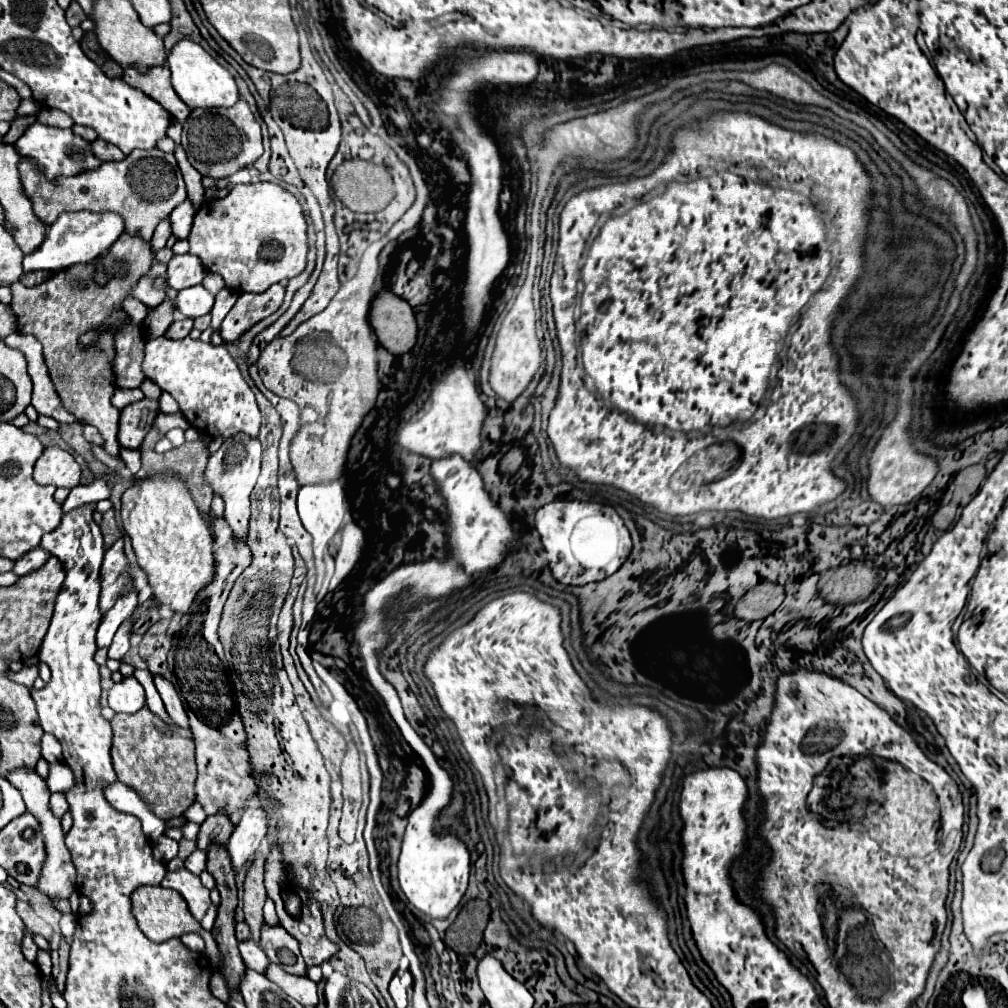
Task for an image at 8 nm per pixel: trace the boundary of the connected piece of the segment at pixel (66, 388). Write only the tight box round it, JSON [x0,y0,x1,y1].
[10,264,128,454]

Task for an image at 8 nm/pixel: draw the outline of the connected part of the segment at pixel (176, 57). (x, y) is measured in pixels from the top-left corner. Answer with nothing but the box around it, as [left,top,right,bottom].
[168,40,240,110]

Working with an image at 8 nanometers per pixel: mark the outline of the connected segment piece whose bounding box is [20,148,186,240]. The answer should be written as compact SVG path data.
M158 148L146 152L134 150L122 162L106 162L88 174L60 178L56 186L52 186L52 182L44 182L28 162L20 162L20 180L34 204L36 216L46 224L52 224L62 212L116 212L124 218L128 234L140 234L140 238L148 240L152 238L160 218L170 216L174 206L186 200L186 186L174 154L160 152Z

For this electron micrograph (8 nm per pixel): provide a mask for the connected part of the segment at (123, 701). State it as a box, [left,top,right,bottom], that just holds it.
[108,676,146,714]

